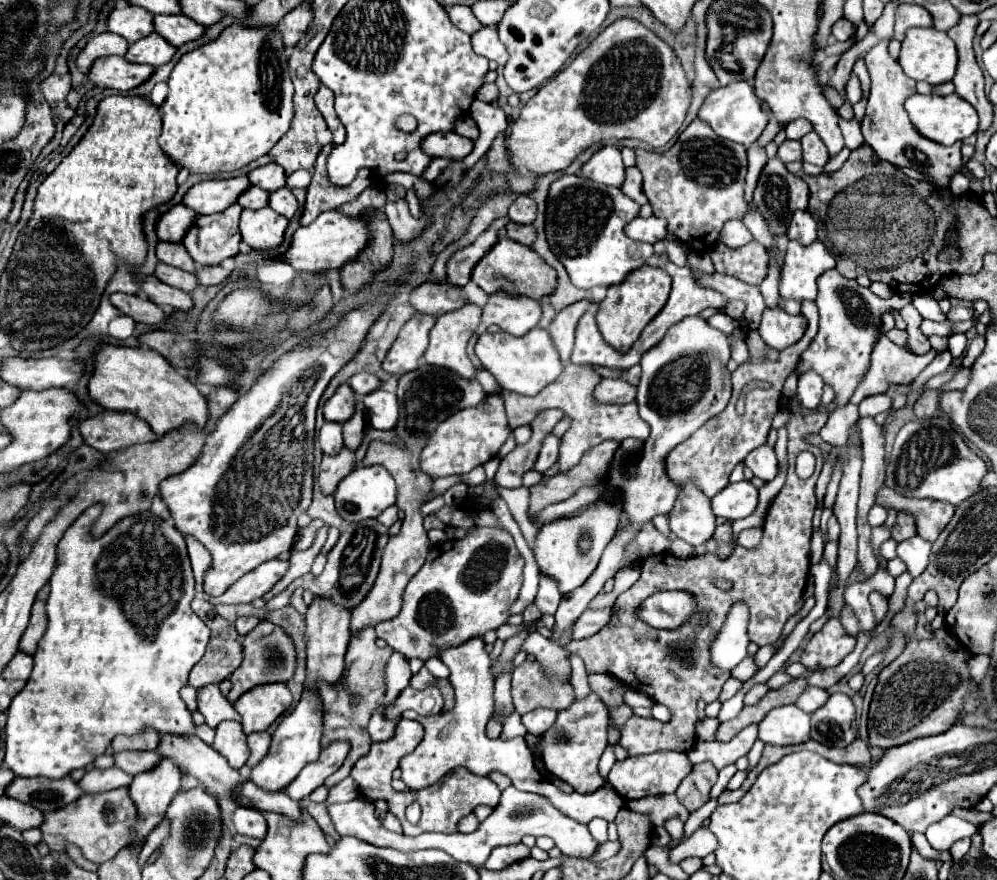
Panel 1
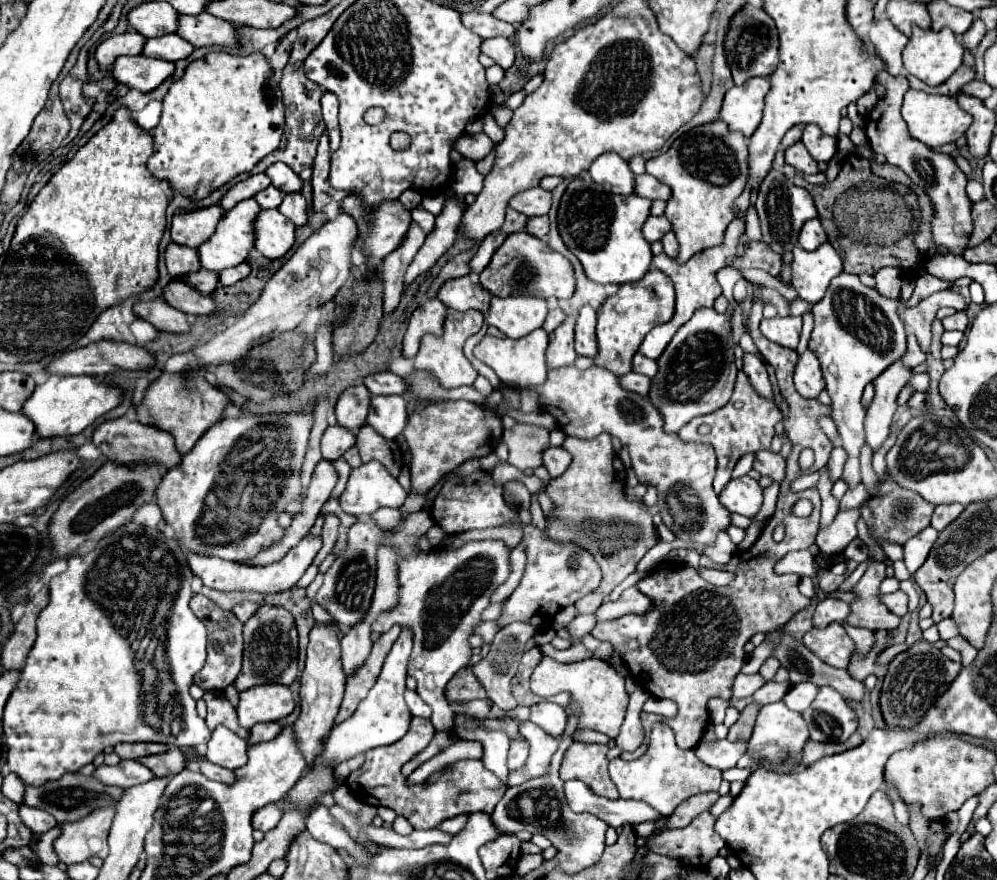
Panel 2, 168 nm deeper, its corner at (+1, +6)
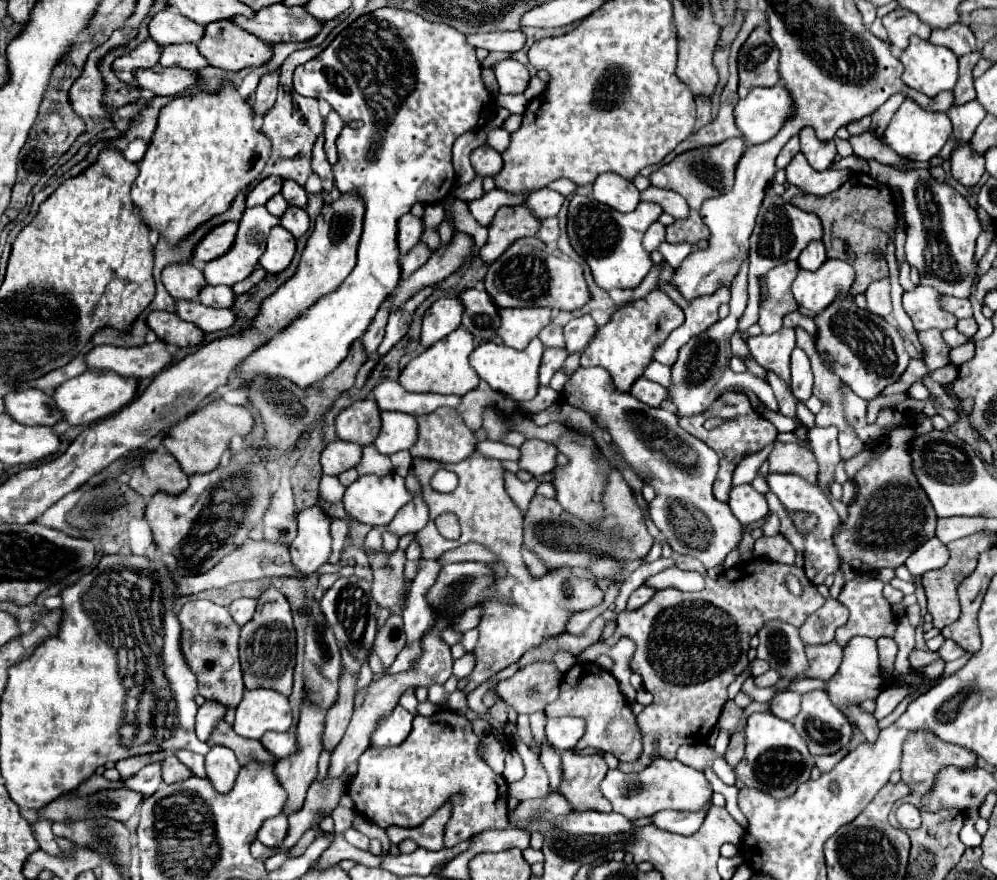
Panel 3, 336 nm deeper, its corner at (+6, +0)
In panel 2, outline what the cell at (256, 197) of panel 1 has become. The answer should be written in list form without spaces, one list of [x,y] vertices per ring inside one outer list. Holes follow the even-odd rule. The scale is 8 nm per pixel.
[[[268,186],[266,190],[258,192],[258,194],[254,196],[254,200],[256,200],[262,208],[278,208],[278,206],[282,204],[282,192],[280,192],[278,188],[274,188],[274,186]]]

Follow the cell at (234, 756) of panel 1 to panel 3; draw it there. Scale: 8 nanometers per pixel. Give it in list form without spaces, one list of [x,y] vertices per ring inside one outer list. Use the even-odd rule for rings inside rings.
[[[213,746],[205,756],[205,770],[217,792],[229,792],[237,780],[241,764],[237,762],[233,750],[225,746]]]

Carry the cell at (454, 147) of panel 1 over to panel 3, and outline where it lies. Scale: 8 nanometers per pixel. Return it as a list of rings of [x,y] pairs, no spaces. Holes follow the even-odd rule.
[[[479,146],[471,152],[471,166],[481,176],[495,176],[501,170],[501,154],[489,146]]]

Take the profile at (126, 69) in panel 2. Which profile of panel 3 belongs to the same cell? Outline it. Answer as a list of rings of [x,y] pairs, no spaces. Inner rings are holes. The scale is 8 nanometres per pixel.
[[[153,66],[145,70],[135,70],[135,80],[139,88],[149,90],[155,96],[177,96],[183,90],[195,86],[197,74],[183,68]]]

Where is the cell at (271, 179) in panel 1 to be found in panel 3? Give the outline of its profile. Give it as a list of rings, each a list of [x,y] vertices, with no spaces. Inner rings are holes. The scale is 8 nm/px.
[[[283,180],[283,188],[281,188],[281,196],[291,204],[291,206],[299,206],[303,208],[307,204],[307,194],[303,190],[303,186],[299,186],[293,180]]]

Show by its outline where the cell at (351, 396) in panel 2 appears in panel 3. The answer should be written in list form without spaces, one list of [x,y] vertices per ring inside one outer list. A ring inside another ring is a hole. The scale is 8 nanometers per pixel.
[[[365,398],[343,408],[335,418],[335,430],[341,440],[357,442],[361,446],[373,444],[377,432],[381,430],[381,418],[375,400]]]

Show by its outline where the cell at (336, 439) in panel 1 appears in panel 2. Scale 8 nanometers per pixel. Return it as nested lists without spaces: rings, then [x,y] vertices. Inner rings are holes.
[[[330,426],[322,436],[322,458],[324,460],[338,460],[342,454],[356,444],[356,434],[352,430],[346,430],[342,426]]]

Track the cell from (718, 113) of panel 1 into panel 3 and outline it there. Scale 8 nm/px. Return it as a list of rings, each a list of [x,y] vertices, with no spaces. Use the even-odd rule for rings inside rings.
[[[777,84],[771,88],[753,88],[747,94],[747,98],[735,104],[735,110],[733,110],[735,126],[741,128],[741,134],[747,144],[761,144],[769,140],[781,128],[783,120],[789,116],[791,116],[791,100],[789,100],[789,94],[785,94],[783,84]]]

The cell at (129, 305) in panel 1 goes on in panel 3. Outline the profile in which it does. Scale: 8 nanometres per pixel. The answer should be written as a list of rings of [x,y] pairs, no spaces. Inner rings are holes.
[[[151,312],[147,316],[147,326],[157,334],[159,340],[165,344],[175,346],[195,346],[203,340],[203,332],[191,324],[183,322],[177,314],[169,312]]]

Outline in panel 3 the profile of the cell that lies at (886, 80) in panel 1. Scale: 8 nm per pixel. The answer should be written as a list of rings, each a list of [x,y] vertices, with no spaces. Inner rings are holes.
[[[869,160],[869,174],[881,184],[899,188],[903,194],[907,242],[905,256],[911,266],[921,274],[921,286],[931,286],[941,294],[967,298],[975,282],[977,266],[973,264],[975,240],[981,234],[981,226],[973,208],[965,196],[961,196],[947,182],[939,182],[927,168],[901,170],[877,160]]]

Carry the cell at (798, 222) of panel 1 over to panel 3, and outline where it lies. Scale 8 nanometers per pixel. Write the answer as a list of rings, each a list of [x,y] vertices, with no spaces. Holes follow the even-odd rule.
[[[811,240],[805,248],[803,248],[803,252],[801,252],[801,256],[799,256],[799,266],[801,268],[805,268],[805,270],[817,270],[823,262],[827,260],[827,256],[825,256],[825,246],[823,246],[823,242],[821,240]]]

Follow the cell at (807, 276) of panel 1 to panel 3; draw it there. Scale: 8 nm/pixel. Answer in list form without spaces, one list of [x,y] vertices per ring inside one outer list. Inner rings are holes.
[[[825,260],[817,270],[799,268],[793,280],[793,296],[799,306],[819,314],[837,296],[837,290],[849,290],[853,284],[853,268],[843,260]]]

